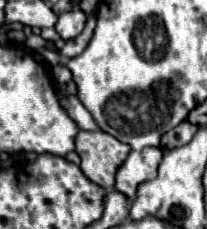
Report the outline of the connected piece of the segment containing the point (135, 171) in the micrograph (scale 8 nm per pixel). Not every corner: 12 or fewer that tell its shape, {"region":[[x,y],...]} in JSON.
{"region":[[161,147],[131,151],[115,189],[135,199],[137,185],[155,179]]}

